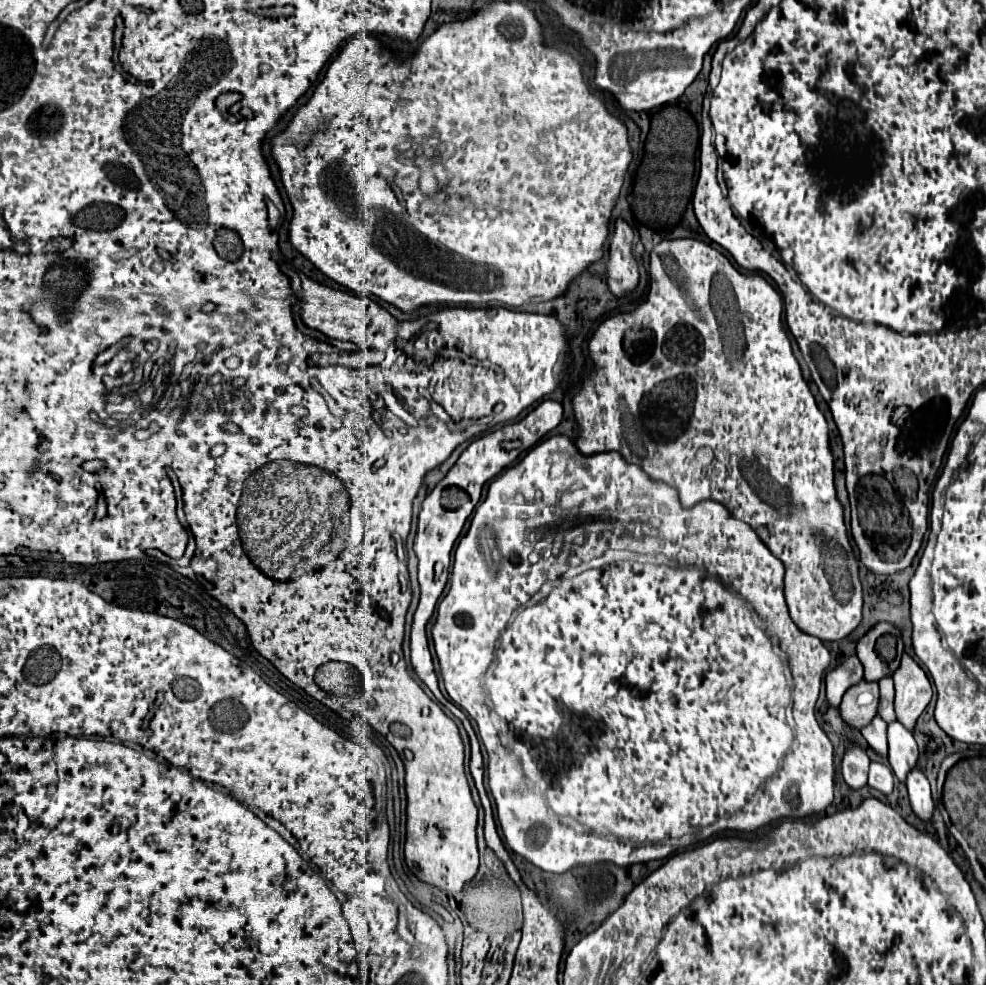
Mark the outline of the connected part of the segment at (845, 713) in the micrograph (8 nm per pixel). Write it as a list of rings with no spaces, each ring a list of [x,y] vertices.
[[[863,679],[861,683],[857,683],[857,685],[849,687],[849,691],[845,691],[839,711],[841,711],[841,717],[849,725],[863,729],[877,713],[877,705],[879,705],[879,685]]]

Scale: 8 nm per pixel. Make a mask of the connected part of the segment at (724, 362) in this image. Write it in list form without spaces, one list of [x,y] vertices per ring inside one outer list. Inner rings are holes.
[[[663,239],[659,241],[649,255],[649,295],[643,303],[635,305],[633,311],[627,313],[617,313],[605,319],[593,337],[589,339],[589,359],[593,363],[591,373],[581,385],[581,391],[573,397],[573,413],[577,421],[577,439],[575,447],[583,455],[595,455],[595,453],[605,453],[605,451],[617,451],[627,463],[639,465],[653,481],[663,481],[669,487],[673,487],[679,493],[679,501],[683,507],[693,507],[703,499],[717,501],[727,507],[733,519],[739,519],[747,523],[769,547],[769,551],[779,557],[785,565],[785,599],[789,605],[789,613],[793,623],[809,633],[815,635],[823,641],[839,641],[847,637],[859,623],[861,623],[861,609],[863,609],[863,587],[859,579],[859,561],[853,555],[853,547],[849,543],[849,533],[843,521],[843,505],[837,499],[835,491],[835,481],[833,481],[833,455],[829,449],[829,431],[827,431],[827,421],[823,413],[819,411],[815,397],[809,391],[809,385],[805,383],[801,375],[801,367],[791,351],[789,337],[783,329],[781,314],[783,300],[781,295],[757,273],[741,273],[739,269],[733,267],[733,263],[713,249],[711,245],[697,241],[697,239]],[[723,329],[729,333],[747,333],[745,347],[739,349],[739,335],[733,341],[733,345],[725,345],[723,341]],[[699,447],[713,447],[715,459],[711,465],[701,467],[695,461],[695,453]]]

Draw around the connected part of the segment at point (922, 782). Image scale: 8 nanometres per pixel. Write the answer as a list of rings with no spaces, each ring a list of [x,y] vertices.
[[[915,767],[915,771],[909,771],[907,775],[907,789],[909,789],[909,799],[915,815],[923,821],[931,819],[933,815],[933,799],[931,799],[931,787],[925,777],[925,773]]]

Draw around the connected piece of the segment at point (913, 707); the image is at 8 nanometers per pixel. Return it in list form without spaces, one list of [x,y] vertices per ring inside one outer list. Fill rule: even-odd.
[[[903,653],[897,671],[893,673],[895,681],[895,713],[897,719],[911,731],[915,727],[917,717],[931,701],[931,683],[919,663]]]

